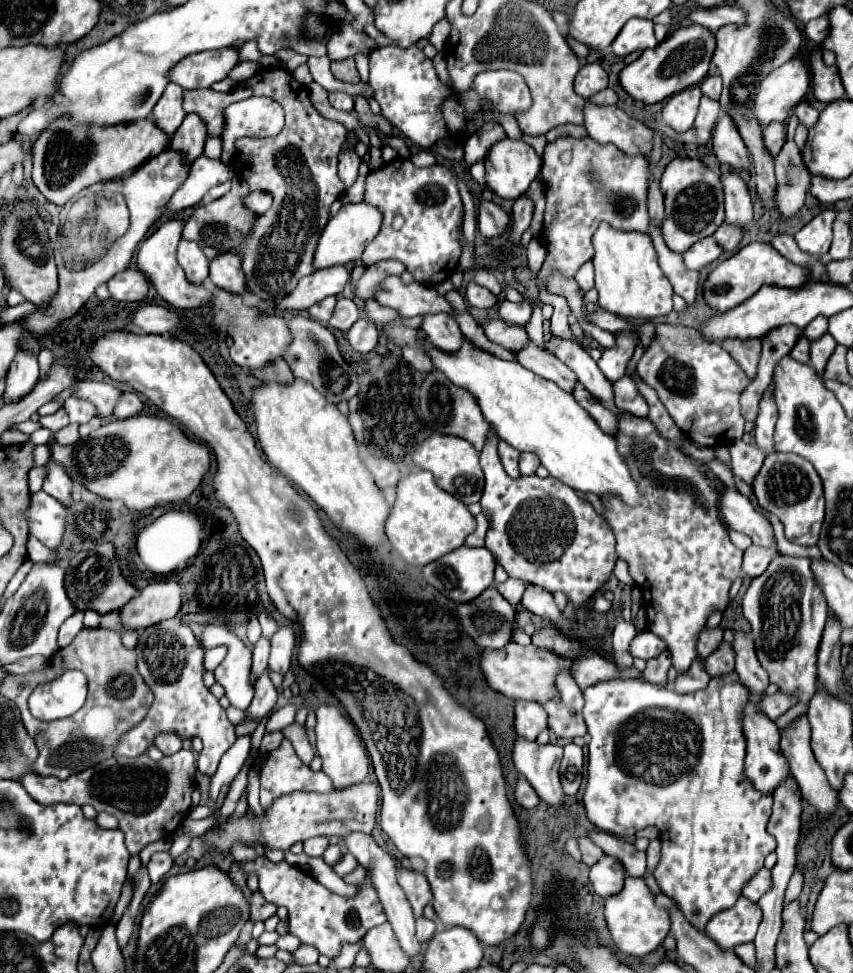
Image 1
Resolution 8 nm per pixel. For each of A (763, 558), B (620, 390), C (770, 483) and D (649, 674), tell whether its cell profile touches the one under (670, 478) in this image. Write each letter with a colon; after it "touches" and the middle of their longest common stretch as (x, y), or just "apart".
A: touches (741, 563)
B: touches (635, 414)
C: apart
D: touches (671, 656)

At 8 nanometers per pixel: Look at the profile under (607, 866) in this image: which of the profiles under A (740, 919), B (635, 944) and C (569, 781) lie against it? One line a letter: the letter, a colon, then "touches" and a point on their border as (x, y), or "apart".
A: apart
B: touches (620, 891)
C: apart

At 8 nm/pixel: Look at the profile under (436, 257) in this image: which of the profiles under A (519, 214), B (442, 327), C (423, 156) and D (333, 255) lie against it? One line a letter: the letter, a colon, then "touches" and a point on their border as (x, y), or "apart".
A: apart
B: apart
C: touches (421, 166)
D: touches (378, 231)

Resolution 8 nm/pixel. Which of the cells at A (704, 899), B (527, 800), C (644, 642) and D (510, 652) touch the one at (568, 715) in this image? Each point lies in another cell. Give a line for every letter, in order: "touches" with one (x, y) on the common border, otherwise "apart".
A: touches (582, 713)
B: apart
C: apart
D: touches (555, 686)

